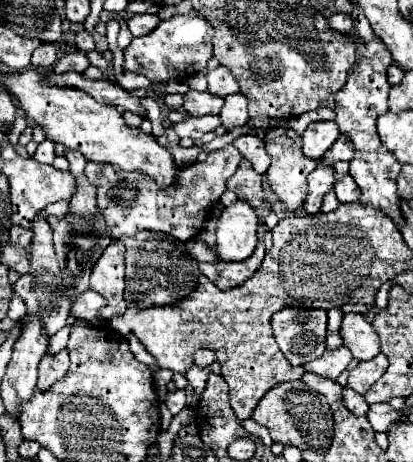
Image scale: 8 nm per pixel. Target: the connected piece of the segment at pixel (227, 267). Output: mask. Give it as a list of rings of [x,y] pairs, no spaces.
[[[261,221],[259,223],[259,243],[253,251],[253,255],[245,261],[219,261],[219,263],[201,263],[201,273],[209,277],[217,287],[231,289],[241,283],[245,283],[261,265],[265,257],[265,243],[263,243],[263,233],[267,231],[267,225]]]

